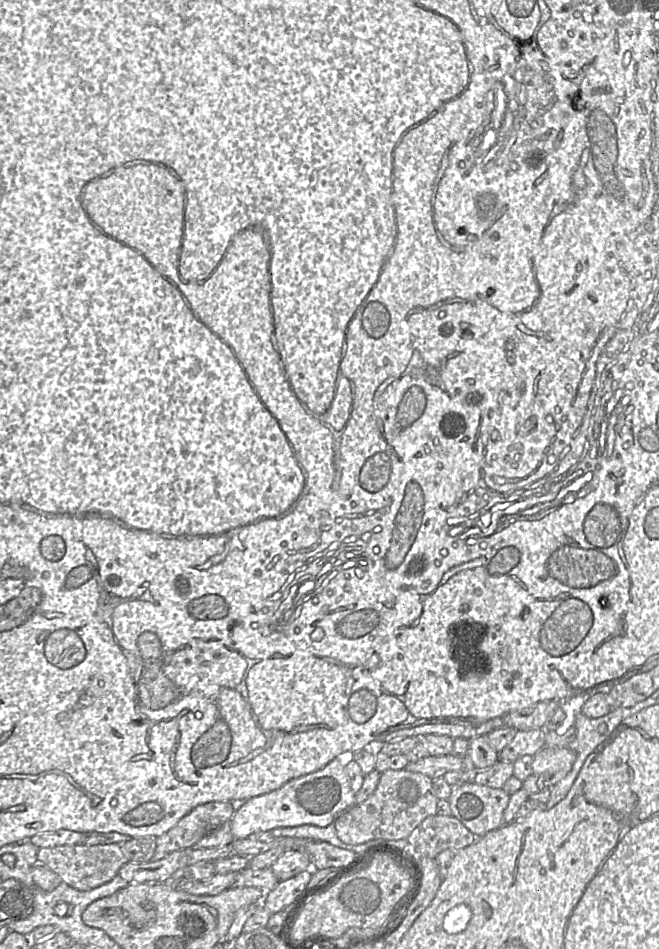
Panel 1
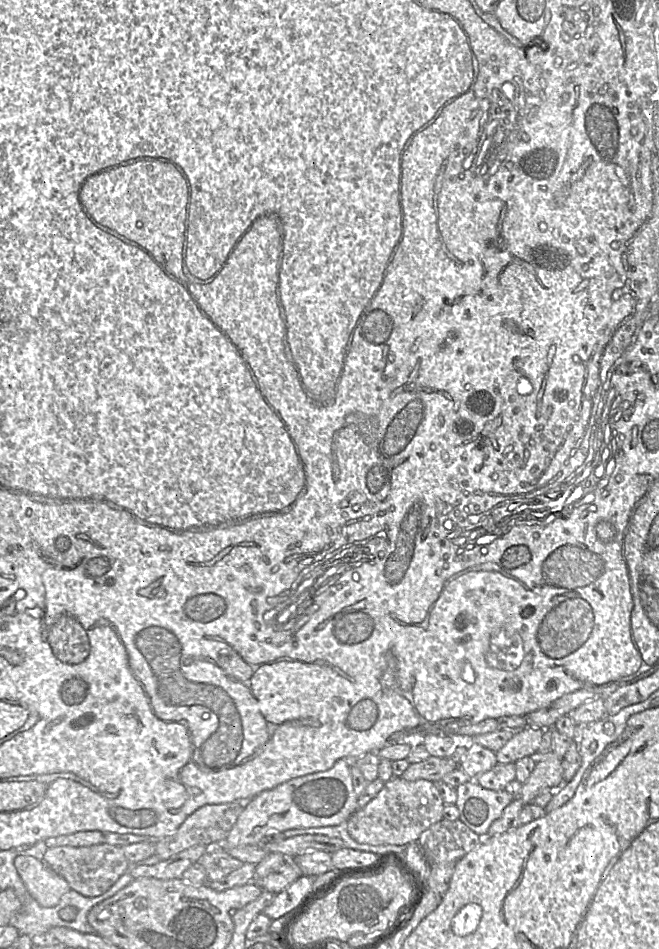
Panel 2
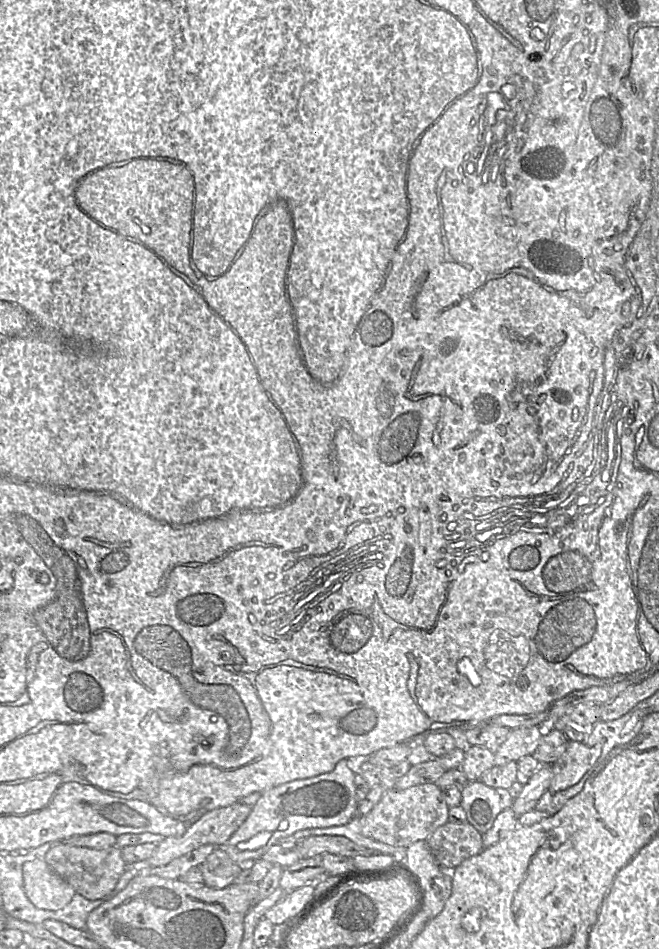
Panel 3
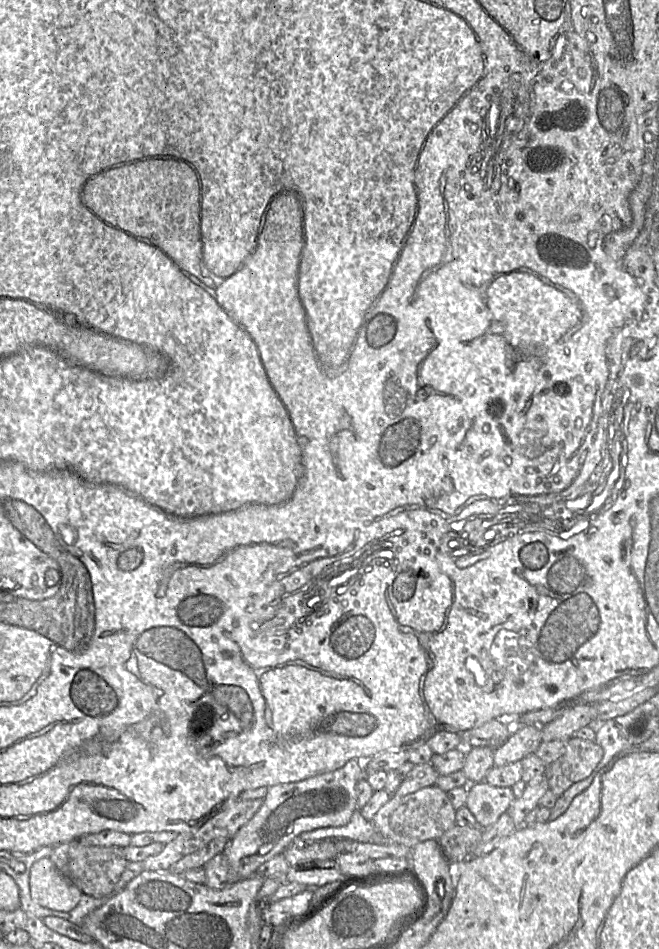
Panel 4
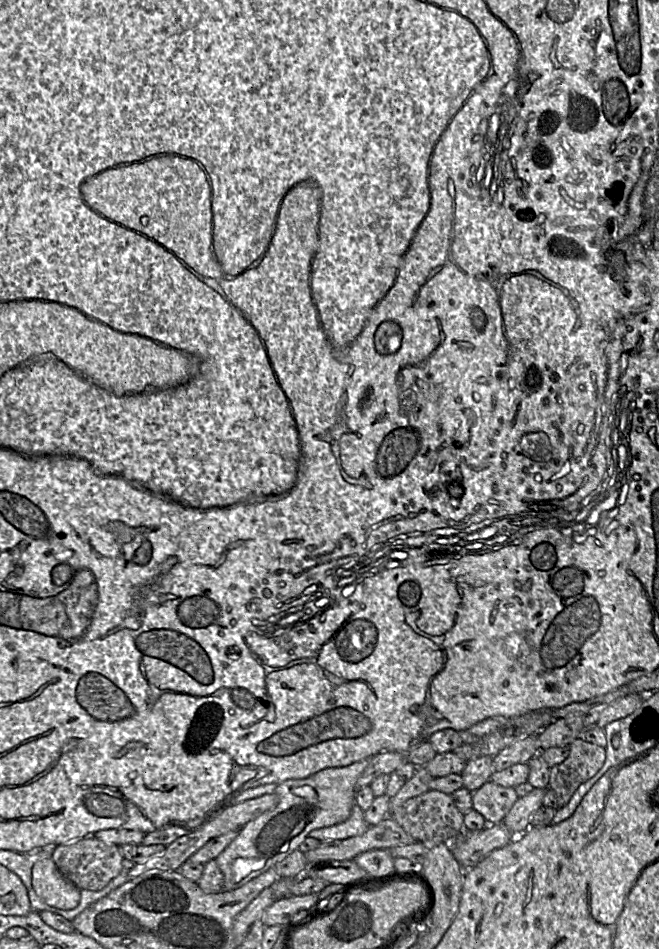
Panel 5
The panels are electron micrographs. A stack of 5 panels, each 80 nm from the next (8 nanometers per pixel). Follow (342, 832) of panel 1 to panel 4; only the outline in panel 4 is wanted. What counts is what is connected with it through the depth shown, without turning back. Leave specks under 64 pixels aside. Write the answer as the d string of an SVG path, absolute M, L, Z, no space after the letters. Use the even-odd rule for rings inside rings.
M436 785L422 788L404 796L391 796L372 819L376 831L393 843L413 847L436 839L456 825L456 810L447 793Z

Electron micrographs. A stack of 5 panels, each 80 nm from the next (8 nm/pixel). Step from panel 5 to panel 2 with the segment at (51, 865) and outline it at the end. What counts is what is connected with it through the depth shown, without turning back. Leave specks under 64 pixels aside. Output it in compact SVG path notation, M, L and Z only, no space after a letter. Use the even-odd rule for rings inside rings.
M18 856L14 865L30 896L43 907L56 906L61 897L71 890L66 880L42 860Z

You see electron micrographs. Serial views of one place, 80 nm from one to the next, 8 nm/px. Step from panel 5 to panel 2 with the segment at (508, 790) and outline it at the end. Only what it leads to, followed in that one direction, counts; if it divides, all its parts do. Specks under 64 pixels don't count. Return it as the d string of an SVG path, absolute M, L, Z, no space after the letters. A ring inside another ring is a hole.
M469 779L456 788L459 819L481 837L514 799L506 790L491 790Z

